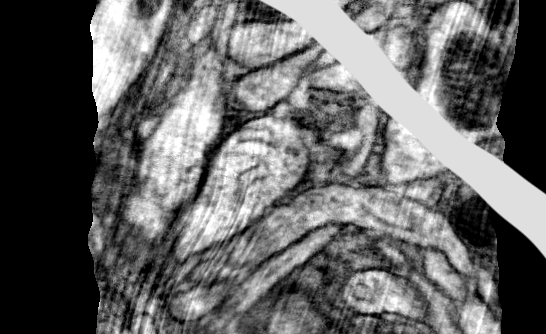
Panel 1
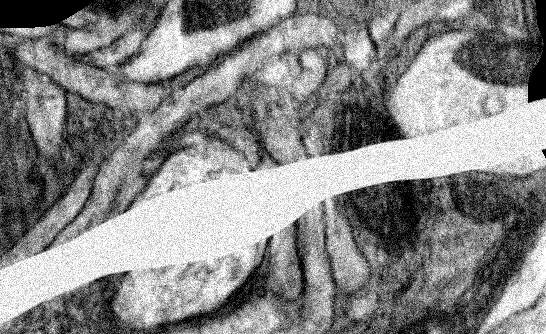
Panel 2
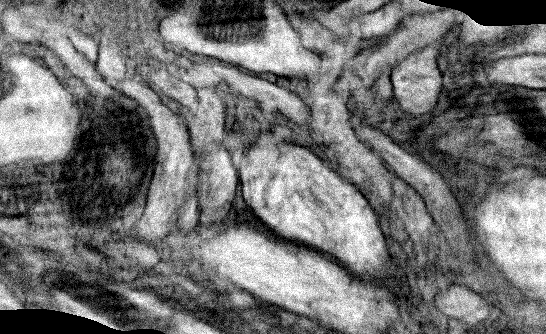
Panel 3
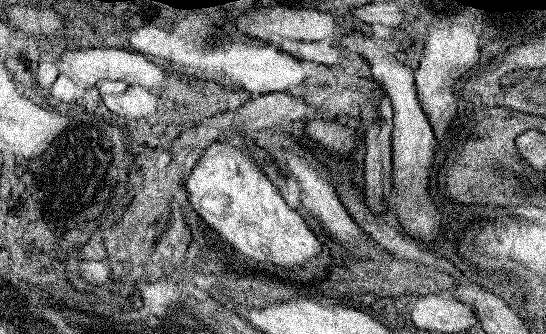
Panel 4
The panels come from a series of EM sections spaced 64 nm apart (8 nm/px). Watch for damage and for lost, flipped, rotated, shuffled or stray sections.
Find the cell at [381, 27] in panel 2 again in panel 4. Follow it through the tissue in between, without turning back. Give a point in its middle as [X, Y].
[47, 77]

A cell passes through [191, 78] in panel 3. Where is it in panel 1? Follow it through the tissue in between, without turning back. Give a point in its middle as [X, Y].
[400, 49]

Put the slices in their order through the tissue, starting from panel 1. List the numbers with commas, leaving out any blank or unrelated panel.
1, 3, 2, 4

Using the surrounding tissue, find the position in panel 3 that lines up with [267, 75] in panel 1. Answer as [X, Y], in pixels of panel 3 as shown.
[205, 174]

